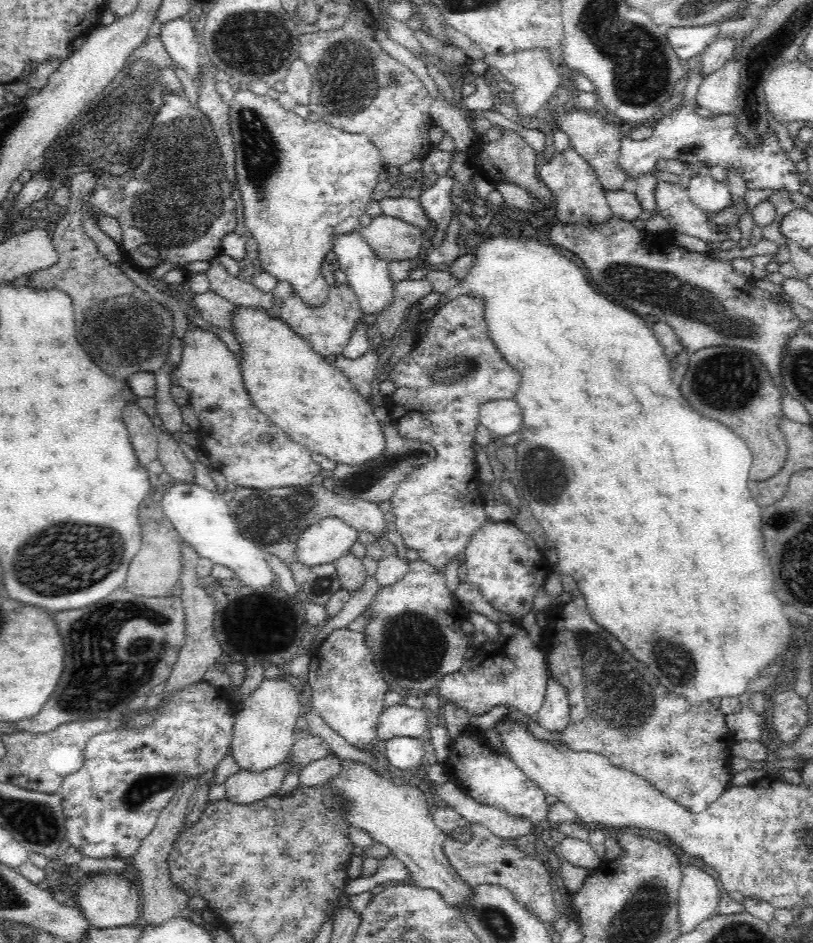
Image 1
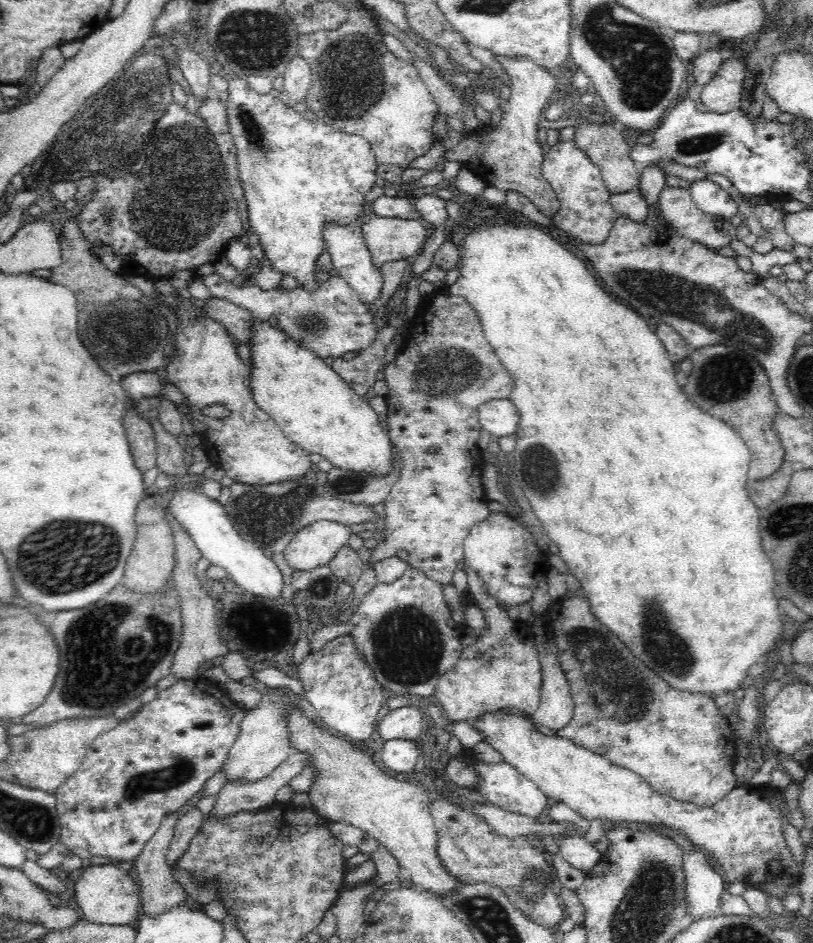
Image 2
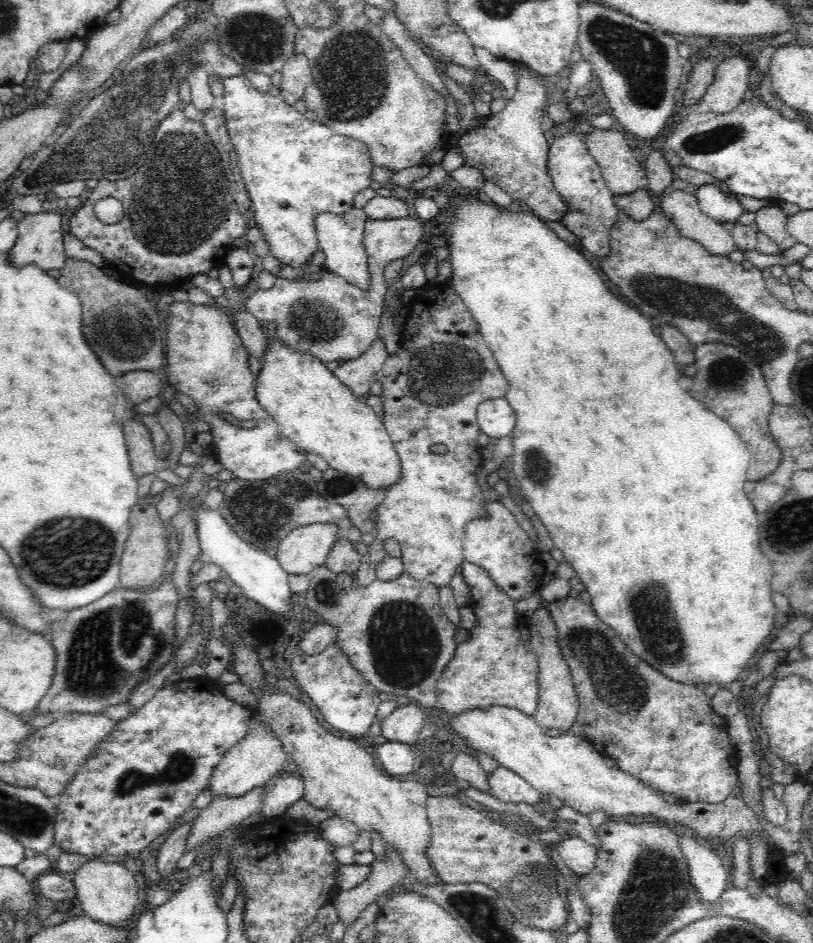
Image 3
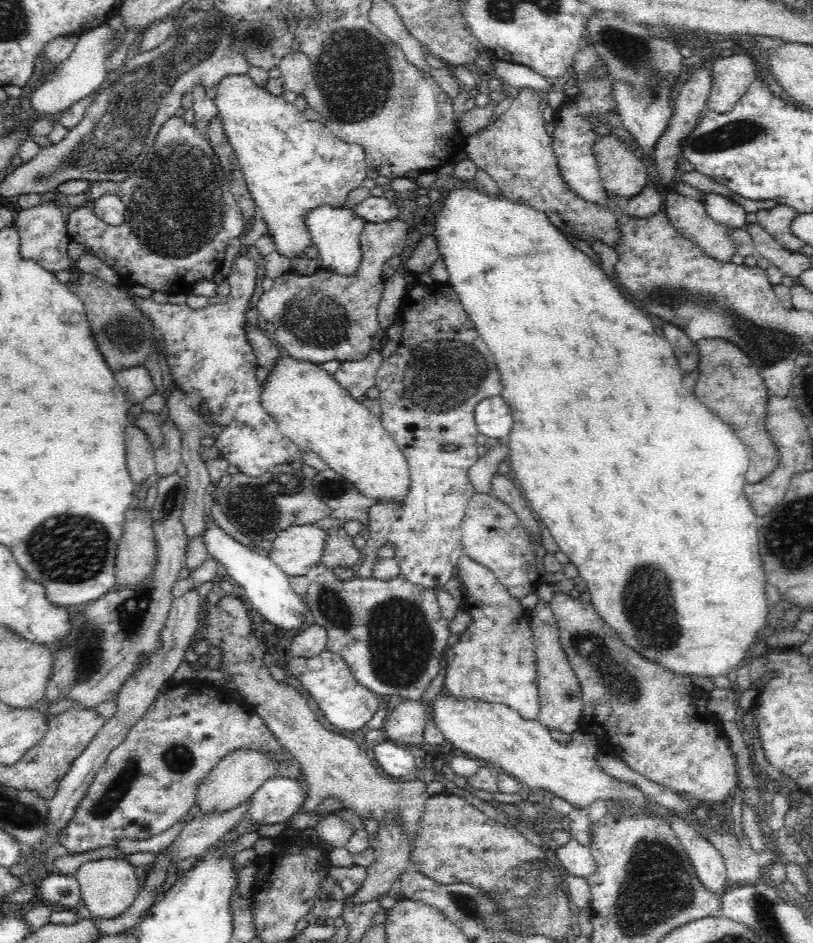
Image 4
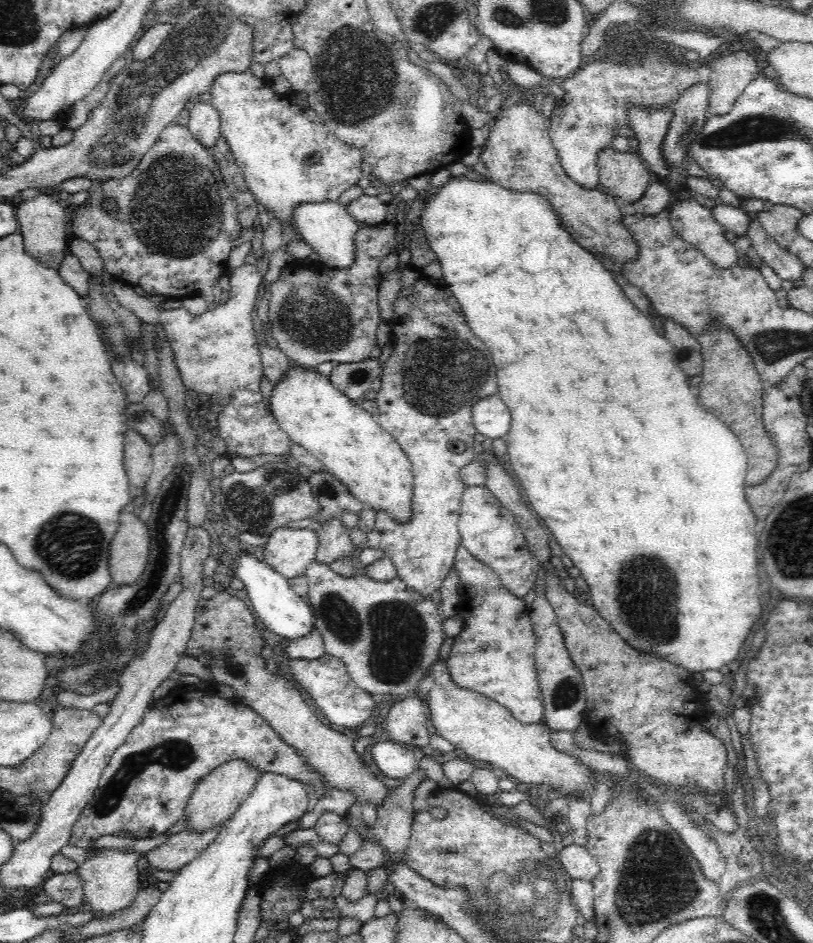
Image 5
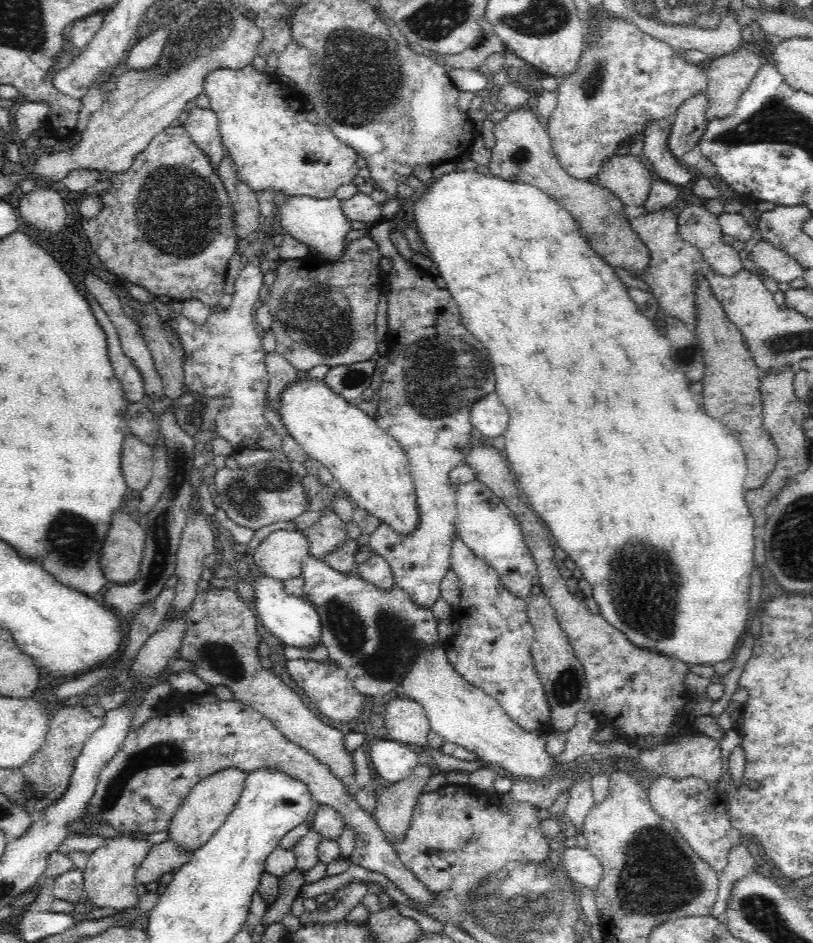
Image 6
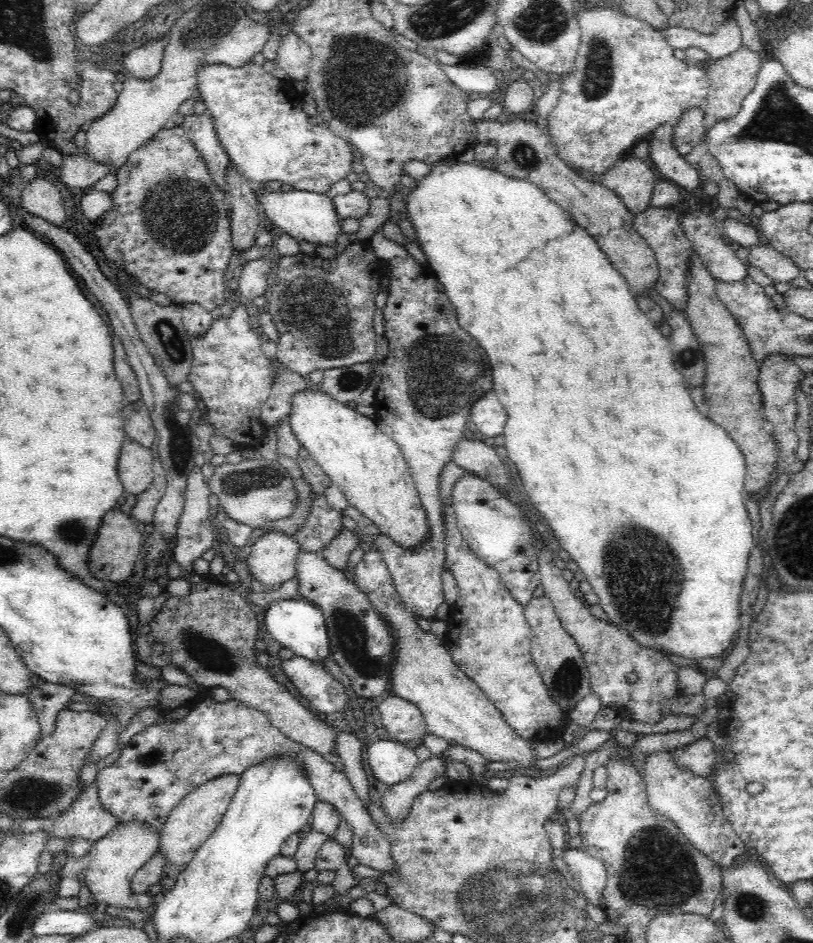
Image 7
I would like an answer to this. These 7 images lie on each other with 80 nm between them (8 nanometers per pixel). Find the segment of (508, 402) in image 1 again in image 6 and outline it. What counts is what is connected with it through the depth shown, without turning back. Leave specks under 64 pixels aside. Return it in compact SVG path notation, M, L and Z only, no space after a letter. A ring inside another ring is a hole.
M487 394L471 406L473 427L490 438L503 435L509 423L509 412L496 394Z

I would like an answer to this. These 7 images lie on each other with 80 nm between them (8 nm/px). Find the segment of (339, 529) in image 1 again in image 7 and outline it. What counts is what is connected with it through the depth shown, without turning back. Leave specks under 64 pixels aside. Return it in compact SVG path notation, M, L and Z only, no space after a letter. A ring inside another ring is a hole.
M270 531L252 542L247 564L258 582L273 589L285 580L296 577L295 562L300 551L301 546L293 536Z

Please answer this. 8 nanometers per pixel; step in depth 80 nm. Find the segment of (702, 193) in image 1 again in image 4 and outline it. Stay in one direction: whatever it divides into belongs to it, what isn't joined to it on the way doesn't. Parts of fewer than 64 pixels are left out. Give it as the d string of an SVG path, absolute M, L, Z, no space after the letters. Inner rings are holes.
M708 192L702 198L704 209L712 220L716 223L725 225L729 230L748 226L745 222L747 216L742 205L738 205L726 196Z

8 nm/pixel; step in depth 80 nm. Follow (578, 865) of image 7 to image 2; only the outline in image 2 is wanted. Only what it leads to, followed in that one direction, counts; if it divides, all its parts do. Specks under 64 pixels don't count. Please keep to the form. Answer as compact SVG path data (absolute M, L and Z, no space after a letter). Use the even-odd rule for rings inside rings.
M574 835L561 840L558 854L578 870L587 873L601 859L601 852L583 836Z

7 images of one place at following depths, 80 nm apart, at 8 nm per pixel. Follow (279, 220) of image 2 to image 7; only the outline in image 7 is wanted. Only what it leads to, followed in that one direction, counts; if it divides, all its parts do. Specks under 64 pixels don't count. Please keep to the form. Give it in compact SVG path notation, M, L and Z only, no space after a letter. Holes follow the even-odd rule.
M250 61L244 64L244 66L234 68L226 65L206 65L201 69L197 70L198 88L199 93L202 94L204 98L207 110L212 115L214 119L215 129L217 132L217 137L220 139L221 145L224 147L226 154L229 156L231 163L235 169L244 177L250 181L258 182L260 184L266 184L266 182L278 181L281 184L289 184L293 189L300 191L314 191L316 194L327 195L328 191L336 182L341 180L347 180L348 174L353 172L352 164L354 163L353 155L356 154L348 142L343 138L338 137L332 132L328 126L323 122L320 124L311 124L308 121L309 116L302 109L303 99L302 92L298 90L295 86L290 84L284 76L281 74L270 74L265 72L264 69Z

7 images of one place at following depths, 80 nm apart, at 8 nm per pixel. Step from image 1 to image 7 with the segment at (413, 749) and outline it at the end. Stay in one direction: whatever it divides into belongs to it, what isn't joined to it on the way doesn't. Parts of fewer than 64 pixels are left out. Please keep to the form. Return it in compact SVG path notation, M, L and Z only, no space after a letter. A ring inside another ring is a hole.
M387 739L370 743L368 764L376 779L390 787L407 780L418 767L419 759L414 750Z

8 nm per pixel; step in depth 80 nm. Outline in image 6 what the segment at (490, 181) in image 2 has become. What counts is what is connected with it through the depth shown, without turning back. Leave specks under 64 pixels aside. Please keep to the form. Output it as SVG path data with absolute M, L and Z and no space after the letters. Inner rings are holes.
M524 108L507 110L506 116L493 126L494 146L490 149L489 174L504 180L532 185L563 206L574 219L589 248L610 267L628 270L632 276L642 272L650 261L647 247L632 231L622 211L624 204L610 190L595 182L572 178L555 155L547 128L536 114Z

